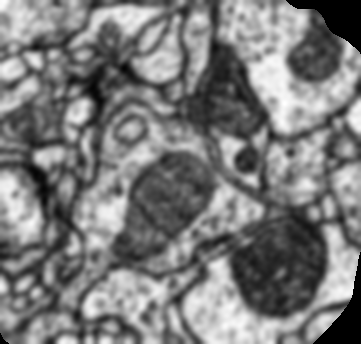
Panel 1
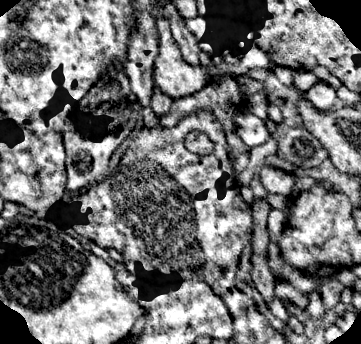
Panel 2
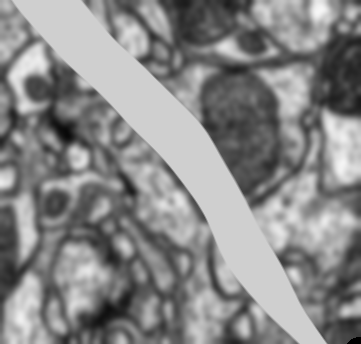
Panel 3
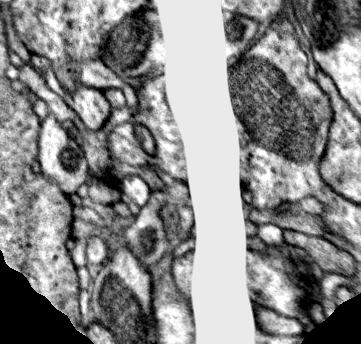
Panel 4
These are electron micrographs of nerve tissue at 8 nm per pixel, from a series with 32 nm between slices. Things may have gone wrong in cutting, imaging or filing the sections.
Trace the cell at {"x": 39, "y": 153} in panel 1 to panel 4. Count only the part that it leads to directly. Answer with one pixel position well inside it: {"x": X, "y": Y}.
{"x": 184, "y": 215}

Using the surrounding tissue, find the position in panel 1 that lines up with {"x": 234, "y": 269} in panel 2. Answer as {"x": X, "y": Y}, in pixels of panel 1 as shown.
{"x": 84, "y": 251}

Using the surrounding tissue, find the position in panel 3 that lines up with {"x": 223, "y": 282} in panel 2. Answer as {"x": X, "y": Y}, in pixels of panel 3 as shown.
{"x": 200, "y": 249}

